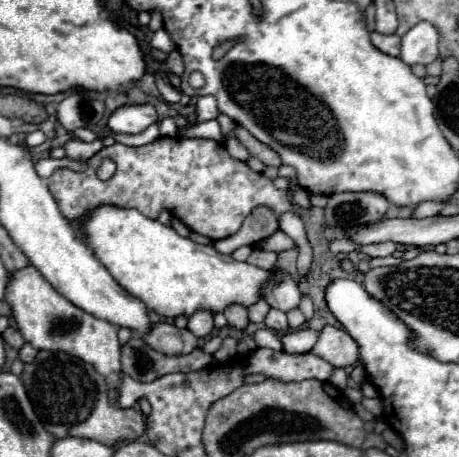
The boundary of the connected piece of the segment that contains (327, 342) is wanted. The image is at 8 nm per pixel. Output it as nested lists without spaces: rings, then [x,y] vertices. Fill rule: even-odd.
[[[324,326],[316,346],[310,352],[330,362],[336,368],[358,364],[358,344],[352,340],[352,336],[346,330],[334,326]]]

